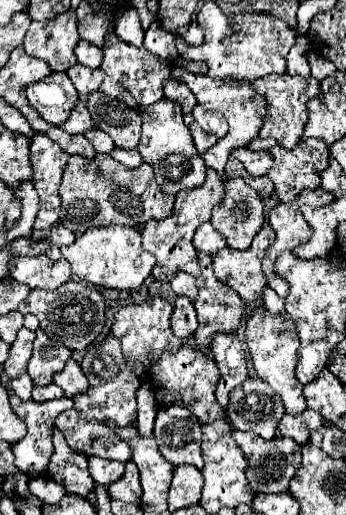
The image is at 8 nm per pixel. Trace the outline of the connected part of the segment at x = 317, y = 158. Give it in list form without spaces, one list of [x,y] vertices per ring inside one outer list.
[[[302,139],[290,151],[276,145],[270,153],[274,157],[274,165],[268,171],[268,177],[274,181],[274,191],[282,203],[290,203],[304,189],[316,189],[320,185],[320,173],[328,167],[330,159],[330,149],[324,139]]]

